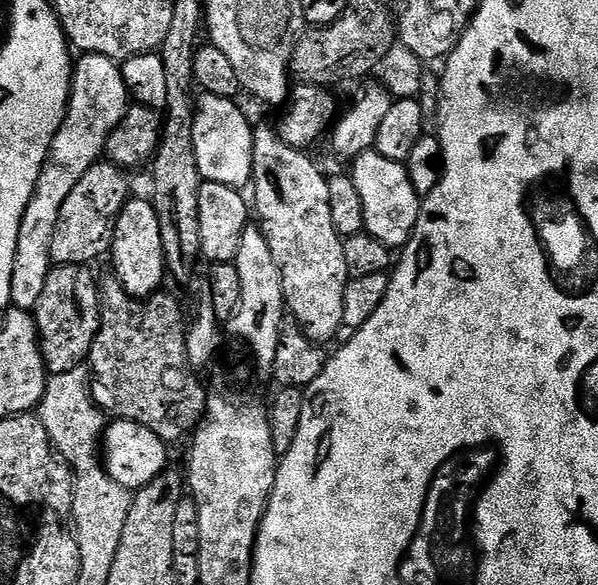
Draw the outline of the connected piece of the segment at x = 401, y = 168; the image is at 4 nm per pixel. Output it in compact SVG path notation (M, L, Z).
M370 151L355 158L351 169L355 188L359 190L359 199L363 199L364 232L379 239L379 243L389 246L390 250L400 250L415 231L423 200L422 194L417 193L411 183L408 168L400 161Z

